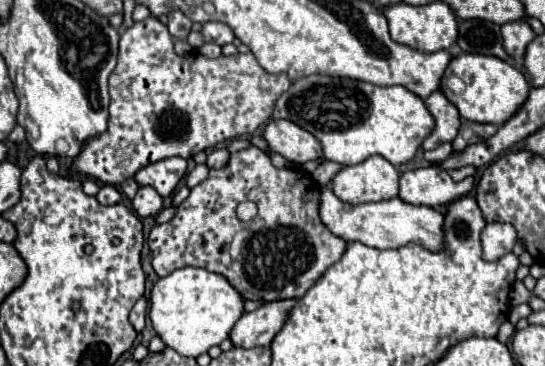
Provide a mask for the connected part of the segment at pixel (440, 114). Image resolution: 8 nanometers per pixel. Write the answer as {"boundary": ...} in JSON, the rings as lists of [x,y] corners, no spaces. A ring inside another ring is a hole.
{"boundary":[[[434,91],[432,95],[428,95],[424,99],[424,103],[436,121],[434,131],[422,143],[422,149],[428,151],[428,149],[436,149],[440,143],[452,141],[456,137],[458,127],[460,127],[460,115],[458,115],[456,107],[442,95],[442,91]]]}

